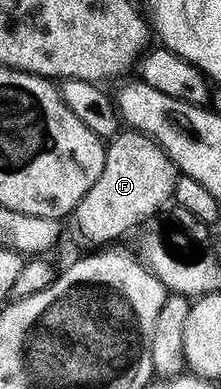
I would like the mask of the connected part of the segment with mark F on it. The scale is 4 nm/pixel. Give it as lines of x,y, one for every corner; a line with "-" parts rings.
135,130
117,133
105,147
102,174
76,207
79,230
94,242
110,242
124,235
173,199
177,177
175,164
147,135

